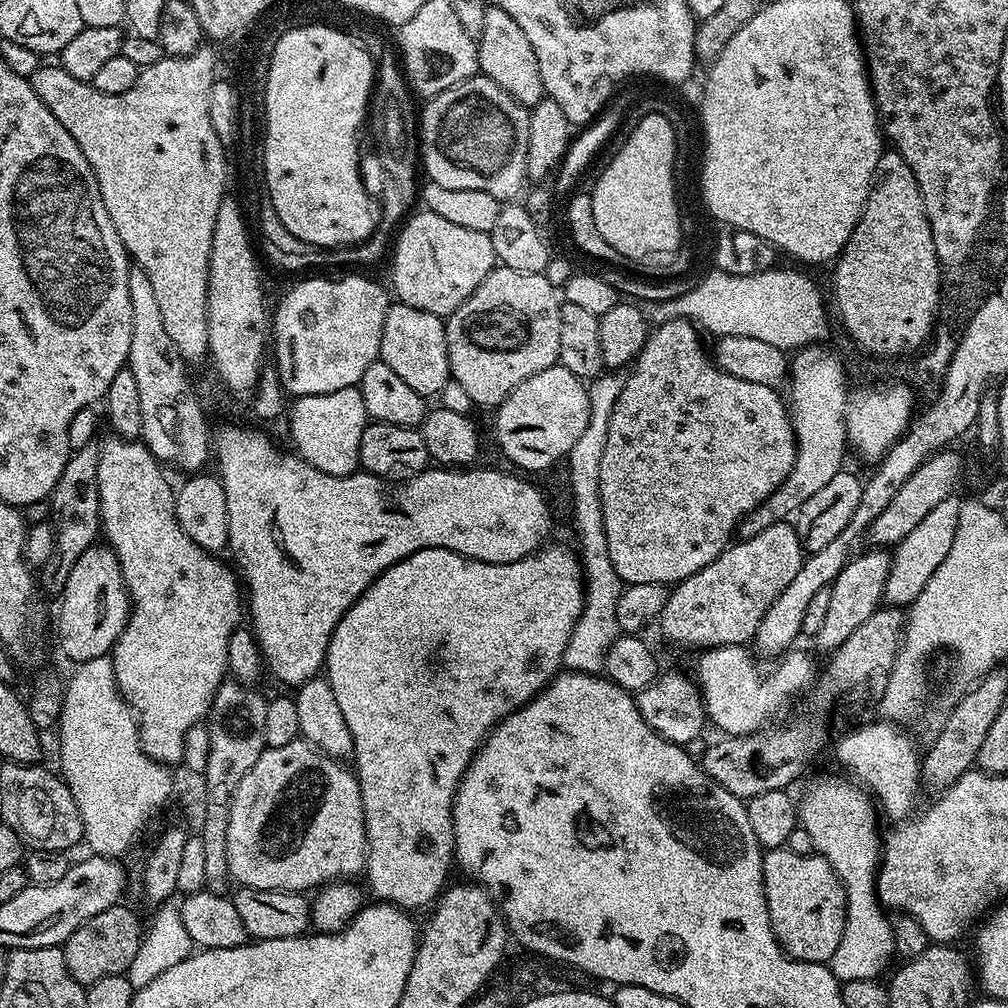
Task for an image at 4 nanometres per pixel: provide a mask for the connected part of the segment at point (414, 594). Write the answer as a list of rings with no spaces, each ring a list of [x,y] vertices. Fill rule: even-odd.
[[[549,543],[547,546],[541,547],[539,552],[532,553],[531,556],[522,558],[518,562],[510,562],[509,564],[487,564],[486,562],[478,562],[466,558],[457,552],[451,552],[445,548],[423,548],[414,554],[410,554],[405,560],[400,560],[396,564],[390,565],[381,576],[363,592],[354,602],[354,606],[350,606],[350,610],[338,622],[338,626],[332,631],[332,637],[328,643],[326,653],[326,679],[330,690],[334,690],[334,702],[338,702],[338,710],[342,710],[342,718],[346,720],[346,726],[352,735],[352,750],[354,753],[354,771],[356,779],[360,781],[360,793],[362,794],[362,810],[364,811],[364,825],[366,826],[366,838],[368,839],[368,863],[366,865],[366,877],[368,876],[368,888],[373,892],[377,901],[394,904],[397,908],[405,910],[413,910],[412,908],[427,909],[443,893],[446,885],[449,883],[448,871],[454,868],[454,851],[455,836],[452,833],[452,799],[456,796],[456,787],[460,785],[460,780],[464,776],[468,763],[472,760],[472,753],[480,749],[484,739],[489,732],[505,720],[512,712],[529,704],[541,690],[549,684],[556,675],[561,671],[562,658],[566,650],[566,644],[570,640],[571,631],[574,630],[574,624],[579,615],[582,614],[584,600],[584,574],[581,569],[581,560],[579,555],[571,548],[563,548],[560,544]]]

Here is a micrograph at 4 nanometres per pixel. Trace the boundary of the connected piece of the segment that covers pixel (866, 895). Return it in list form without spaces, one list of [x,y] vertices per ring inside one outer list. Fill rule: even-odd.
[[[840,776],[822,777],[817,784],[809,786],[804,797],[799,797],[798,824],[806,830],[806,834],[810,834],[810,838],[814,838],[816,852],[830,862],[846,894],[846,926],[842,930],[842,942],[838,942],[838,950],[834,950],[830,961],[832,973],[841,982],[858,978],[875,980],[883,977],[884,967],[894,959],[895,953],[893,921],[876,897],[876,873],[882,859],[882,832],[876,829],[878,808],[867,791],[861,790],[851,779]]]

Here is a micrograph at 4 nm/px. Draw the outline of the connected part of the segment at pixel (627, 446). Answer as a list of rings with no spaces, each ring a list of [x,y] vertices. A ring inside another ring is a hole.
[[[666,320],[657,323],[655,327],[648,333],[648,341],[644,344],[638,355],[636,355],[634,363],[631,365],[628,377],[626,378],[626,384],[622,387],[622,392],[618,395],[618,400],[614,402],[613,412],[610,414],[609,430],[606,431],[606,446],[602,453],[601,462],[601,508],[602,508],[602,519],[605,522],[606,539],[607,545],[610,552],[610,560],[614,564],[614,569],[621,576],[625,585],[632,585],[636,583],[658,583],[665,584],[667,586],[675,586],[680,581],[690,578],[690,574],[694,574],[698,570],[702,570],[706,566],[710,566],[710,562],[714,562],[716,559],[723,554],[724,549],[729,547],[733,543],[734,537],[737,535],[737,528],[740,521],[743,519],[748,512],[754,511],[761,502],[768,498],[770,494],[774,494],[787,475],[790,474],[792,467],[794,466],[796,456],[796,434],[792,428],[792,419],[789,416],[789,405],[786,403],[785,397],[777,389],[771,388],[770,386],[762,386],[758,382],[750,382],[746,378],[736,378],[734,374],[726,374],[718,365],[716,365],[715,359],[711,355],[708,356],[704,353],[704,344],[700,341],[702,337],[701,329],[697,328],[691,320]]]

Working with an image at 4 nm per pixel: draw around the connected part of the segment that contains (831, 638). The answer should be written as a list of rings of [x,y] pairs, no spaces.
[[[861,551],[853,555],[827,589],[830,594],[829,609],[826,610],[826,619],[822,626],[818,626],[814,637],[817,650],[824,652],[823,654],[835,652],[838,646],[842,646],[842,642],[846,642],[846,638],[850,638],[850,634],[854,634],[854,630],[858,630],[858,626],[862,626],[862,622],[866,622],[866,618],[870,618],[870,614],[874,614],[881,607],[892,558],[887,551],[872,551],[876,552]]]

